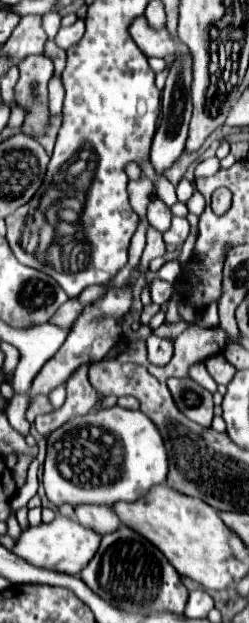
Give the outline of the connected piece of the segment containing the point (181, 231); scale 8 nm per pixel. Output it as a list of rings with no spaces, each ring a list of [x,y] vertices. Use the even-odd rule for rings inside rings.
[[[174,216],[168,232],[164,232],[164,242],[166,242],[166,244],[174,244],[174,246],[180,246],[180,244],[186,240],[188,234],[190,234],[190,224],[188,224],[188,220]]]

